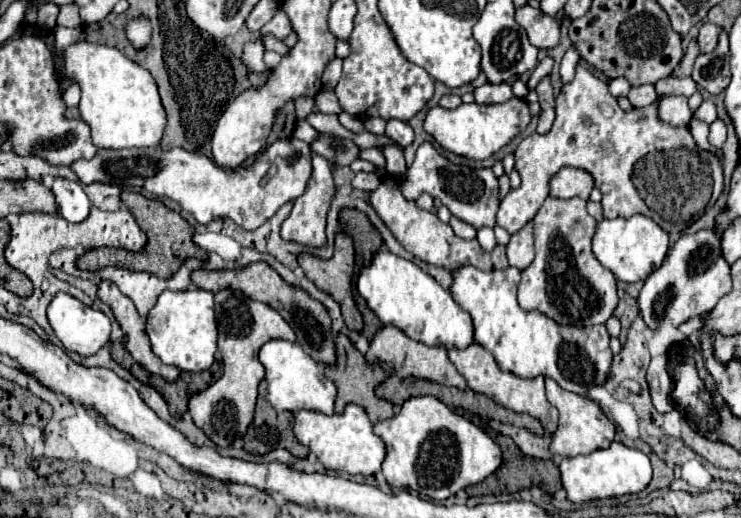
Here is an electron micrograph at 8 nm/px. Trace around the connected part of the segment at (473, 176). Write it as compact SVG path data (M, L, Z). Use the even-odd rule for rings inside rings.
M423 142L417 148L415 160L401 182L401 192L407 200L417 200L419 194L427 192L433 198L439 198L443 202L443 206L447 206L451 210L453 216L457 216L463 222L469 222L475 228L481 228L481 226L493 228L495 226L495 214L499 208L497 188L499 188L499 182L489 168L471 170L471 168L455 166L447 158L443 158L429 142Z

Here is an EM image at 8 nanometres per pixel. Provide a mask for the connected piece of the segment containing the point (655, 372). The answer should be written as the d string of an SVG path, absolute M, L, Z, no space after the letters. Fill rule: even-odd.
M671 348L665 354L651 358L651 364L647 370L647 384L651 390L653 404L655 404L657 412L662 414L674 409L670 400L671 392L673 392L673 378L669 374L669 352L671 352Z

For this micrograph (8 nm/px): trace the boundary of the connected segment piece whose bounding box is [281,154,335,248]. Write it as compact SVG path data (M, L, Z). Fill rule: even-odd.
M315 154L313 156L313 176L309 180L309 186L307 186L303 196L295 198L295 202L293 202L295 206L293 206L289 218L281 224L281 238L297 242L297 244L303 244L303 246L311 246L311 248L325 246L327 244L327 236L325 236L327 212L329 212L333 196L335 196L335 184L333 184L331 168L329 168L325 158Z

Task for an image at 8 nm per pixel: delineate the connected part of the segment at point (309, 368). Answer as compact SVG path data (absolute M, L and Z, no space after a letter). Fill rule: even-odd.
M271 340L261 348L259 360L267 370L265 374L265 380L269 384L267 400L275 410L289 410L289 412L315 410L327 416L333 414L337 390L333 382L327 380L323 366L317 364L309 354L305 354L299 344L293 344L287 340Z

